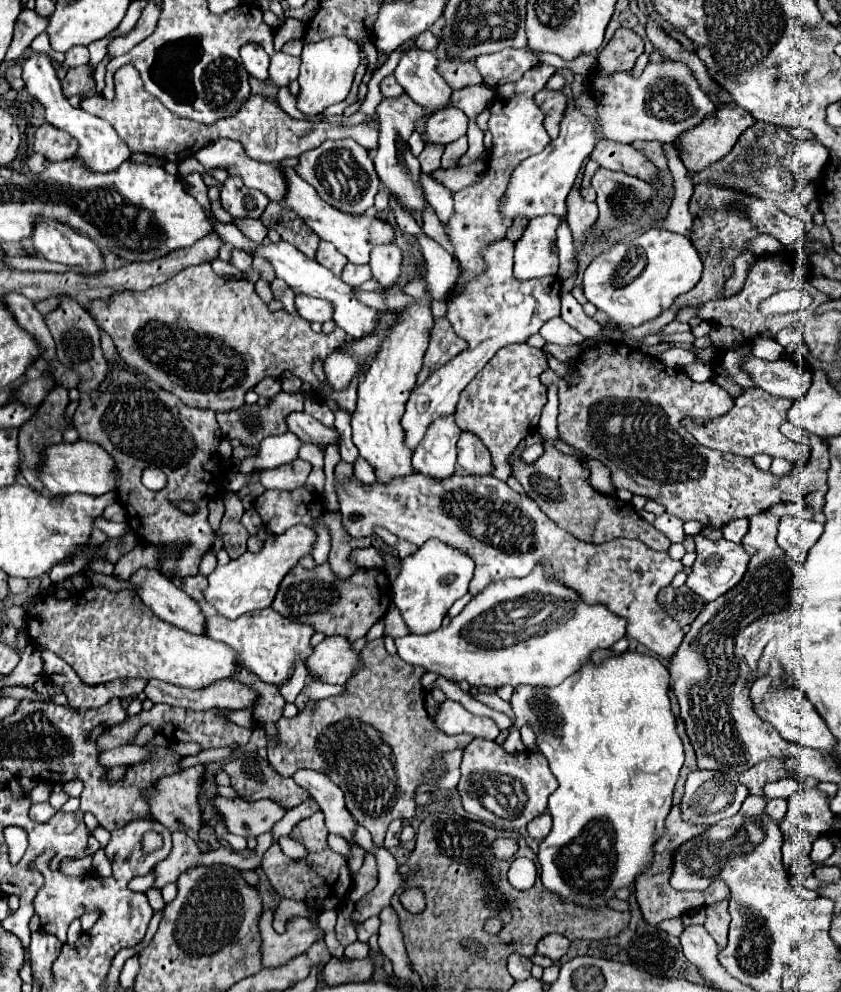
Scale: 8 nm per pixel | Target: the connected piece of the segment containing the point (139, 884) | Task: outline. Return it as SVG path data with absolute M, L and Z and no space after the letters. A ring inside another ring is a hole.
M149 872L149 874L147 874L147 876L143 876L143 878L135 878L129 886L131 886L131 890L147 892L147 890L153 886L153 882L155 882L155 872Z

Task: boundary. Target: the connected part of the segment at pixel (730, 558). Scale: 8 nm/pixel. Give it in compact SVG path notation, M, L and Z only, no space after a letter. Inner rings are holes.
M701 534L695 536L695 544L697 544L697 560L693 564L691 574L687 576L687 586L701 596L705 602L715 600L717 596L725 594L727 590L731 590L745 574L747 564L749 564L749 554L743 550L741 544L735 542L727 542L727 540L707 540Z

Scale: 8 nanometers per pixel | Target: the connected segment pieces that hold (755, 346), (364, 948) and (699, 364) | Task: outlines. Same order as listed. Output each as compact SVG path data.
M757 338L751 342L751 352L763 360L779 360L783 356L783 348L773 338Z
M357 940L345 948L345 956L347 958L367 958L369 956L369 944Z
M699 359L697 362L685 367L683 372L685 372L685 369L687 376L696 382L707 381L713 374L712 364L709 362L703 362Z

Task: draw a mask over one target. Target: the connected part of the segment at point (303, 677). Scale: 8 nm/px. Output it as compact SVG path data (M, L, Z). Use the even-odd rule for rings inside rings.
M300 660L295 662L295 672L292 678L280 688L280 693L287 703L294 703L298 694L306 685L308 670Z

